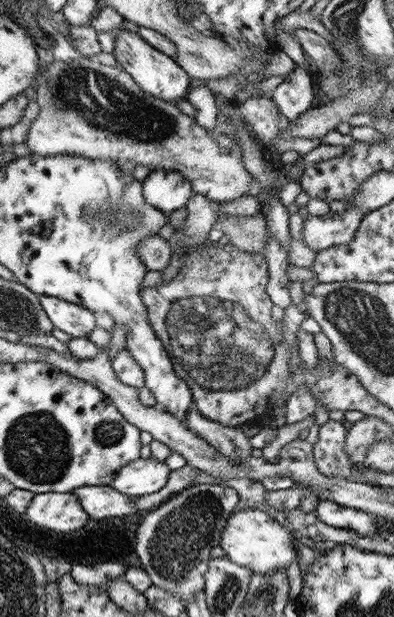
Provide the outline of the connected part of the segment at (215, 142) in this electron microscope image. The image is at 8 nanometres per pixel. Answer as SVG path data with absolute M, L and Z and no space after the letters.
M78 57L71 61L52 61L43 63L36 75L32 87L37 117L31 121L25 146L31 153L43 156L71 155L83 156L85 159L111 161L123 165L132 161L134 167L144 166L149 172L155 169L175 171L183 175L193 194L201 194L210 201L230 202L245 196L251 186L251 176L242 167L241 150L230 137L215 132L207 134L191 117L183 115L176 105L161 101L142 92L131 76L118 66L101 65L94 58Z

